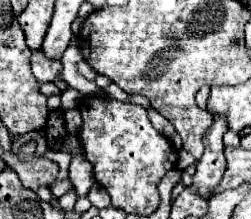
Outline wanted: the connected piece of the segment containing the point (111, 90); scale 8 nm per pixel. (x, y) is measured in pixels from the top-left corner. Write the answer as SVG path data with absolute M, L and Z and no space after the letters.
M108 85L104 91L100 91L102 95L106 95L108 99L118 99L118 101L124 101L124 103L130 103L132 101L132 97L130 95L126 95L118 85Z

